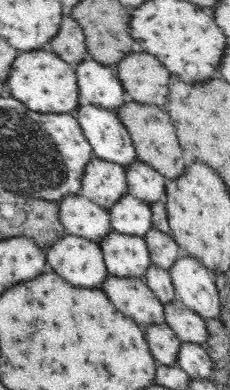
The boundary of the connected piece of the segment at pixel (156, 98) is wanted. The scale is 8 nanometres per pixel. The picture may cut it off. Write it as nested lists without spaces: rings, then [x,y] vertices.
[[[128,53],[116,63],[117,78],[129,101],[155,104],[167,103],[170,73],[160,61],[148,53]]]

